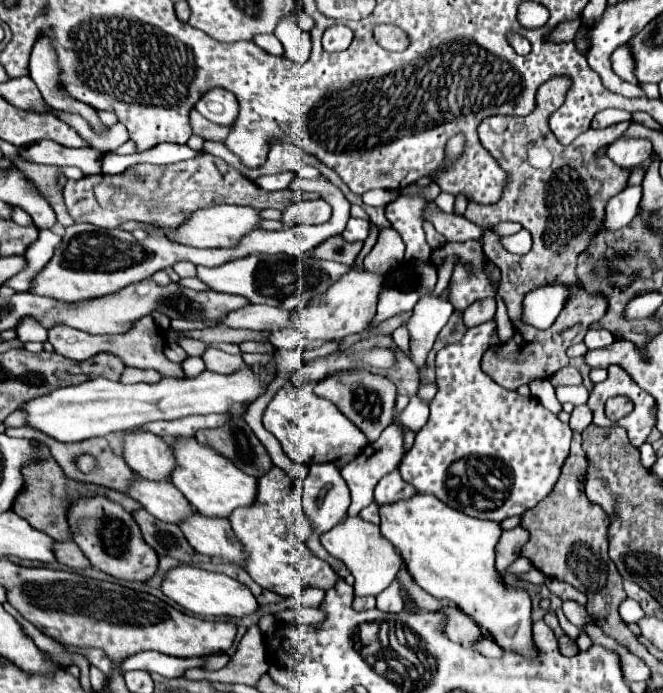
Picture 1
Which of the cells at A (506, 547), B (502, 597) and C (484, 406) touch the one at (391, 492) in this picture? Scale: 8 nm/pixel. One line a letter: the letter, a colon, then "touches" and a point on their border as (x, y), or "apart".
A: apart
B: touches (397, 500)
C: touches (407, 481)

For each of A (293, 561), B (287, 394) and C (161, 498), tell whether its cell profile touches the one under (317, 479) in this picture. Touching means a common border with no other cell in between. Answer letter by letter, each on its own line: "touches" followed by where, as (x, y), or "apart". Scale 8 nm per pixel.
A: touches (304, 509)
B: touches (322, 462)
C: apart

